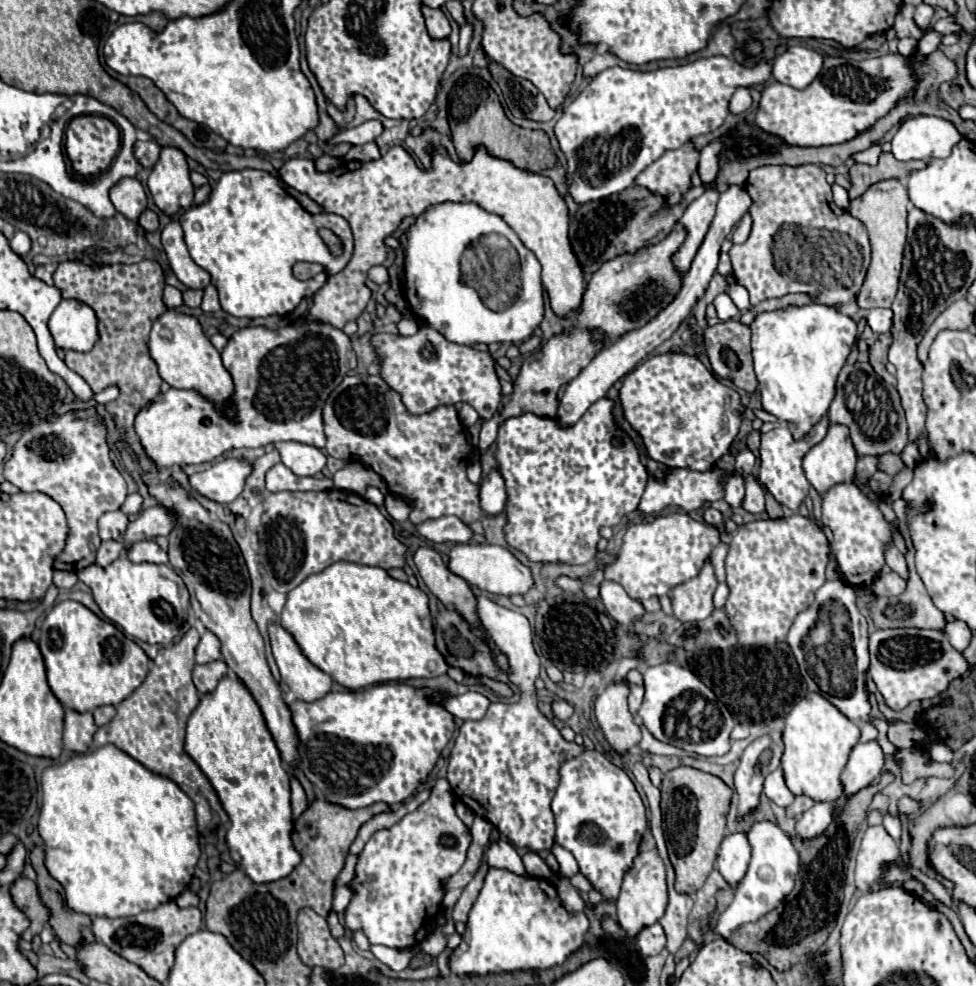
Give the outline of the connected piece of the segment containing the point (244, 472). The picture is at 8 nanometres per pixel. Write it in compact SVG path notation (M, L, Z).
M226 458L216 462L212 468L204 472L192 474L190 484L202 496L220 504L228 504L242 494L248 474L252 474L250 462L238 458Z

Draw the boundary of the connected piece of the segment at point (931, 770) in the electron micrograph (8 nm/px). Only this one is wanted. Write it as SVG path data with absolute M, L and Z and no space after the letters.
M900 750L898 752L900 764L902 764L902 780L906 784L918 780L918 778L930 778L930 776L938 776L938 778L952 778L954 776L954 766L952 762L934 762L928 754L924 756L918 750Z

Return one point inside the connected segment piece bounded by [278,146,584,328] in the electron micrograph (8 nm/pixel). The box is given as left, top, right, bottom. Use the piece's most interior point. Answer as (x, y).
(527, 201)

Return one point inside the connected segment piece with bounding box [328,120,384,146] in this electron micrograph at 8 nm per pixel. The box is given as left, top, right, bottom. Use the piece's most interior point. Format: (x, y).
(366, 132)

